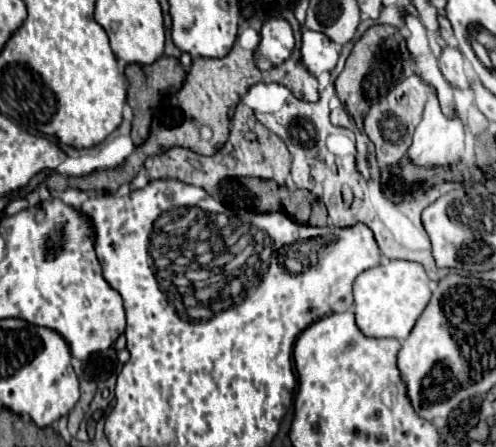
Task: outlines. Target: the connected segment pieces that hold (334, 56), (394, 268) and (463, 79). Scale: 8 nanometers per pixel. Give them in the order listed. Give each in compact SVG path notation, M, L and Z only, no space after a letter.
M303 30L301 60L313 76L321 76L323 72L331 72L337 66L339 48L333 40L327 40L323 32Z
M393 260L365 270L353 284L353 296L355 320L365 336L405 340L431 298L429 276L417 262Z
M445 46L439 56L439 68L447 82L457 88L469 88L469 80L465 74L465 58L455 46Z

